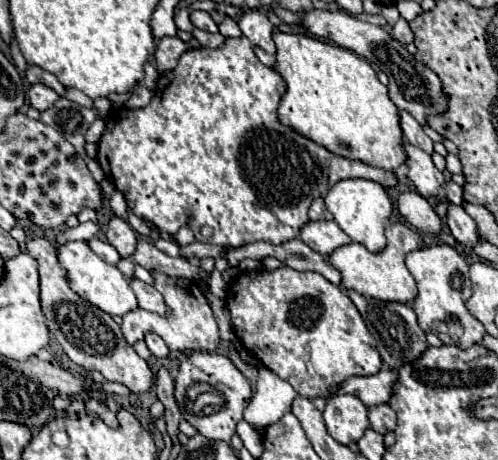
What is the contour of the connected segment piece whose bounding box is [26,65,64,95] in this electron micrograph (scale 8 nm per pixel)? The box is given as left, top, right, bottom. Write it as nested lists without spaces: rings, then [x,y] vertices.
[[[28,65],[28,69],[26,69],[26,79],[28,79],[30,83],[48,85],[48,87],[52,87],[58,95],[64,95],[64,85],[62,85],[52,73],[48,73],[48,71],[44,71],[44,69],[36,67],[36,65]]]

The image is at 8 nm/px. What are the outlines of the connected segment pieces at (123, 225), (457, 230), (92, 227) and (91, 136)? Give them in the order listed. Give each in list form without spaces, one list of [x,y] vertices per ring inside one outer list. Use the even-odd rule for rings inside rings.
[[[112,215],[110,223],[108,223],[106,237],[108,237],[108,243],[112,247],[116,247],[116,251],[122,257],[130,257],[134,253],[134,249],[136,249],[136,231],[122,217]]]
[[[452,203],[450,209],[448,209],[448,215],[446,215],[446,223],[448,223],[454,239],[458,243],[462,243],[464,247],[474,249],[482,241],[476,221],[464,211],[464,207]]]
[[[82,223],[76,229],[66,229],[54,237],[56,245],[66,245],[68,241],[84,241],[90,239],[98,231],[98,223]]]
[[[96,119],[96,121],[90,125],[88,133],[86,133],[86,141],[88,141],[88,143],[98,143],[100,137],[102,137],[102,133],[104,133],[104,121],[102,121],[102,119]]]

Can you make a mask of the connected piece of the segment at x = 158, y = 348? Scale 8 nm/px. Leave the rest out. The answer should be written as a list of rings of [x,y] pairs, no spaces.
[[[148,333],[148,335],[144,337],[144,341],[146,341],[146,345],[148,345],[148,349],[152,351],[152,355],[154,355],[154,357],[158,357],[158,359],[168,359],[170,349],[166,347],[166,343],[164,343],[158,335]]]

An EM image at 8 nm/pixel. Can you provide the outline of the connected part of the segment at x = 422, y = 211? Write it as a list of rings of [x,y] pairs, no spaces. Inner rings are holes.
[[[402,193],[398,199],[398,211],[410,225],[424,233],[438,235],[442,229],[442,219],[436,215],[434,207],[418,193]]]

